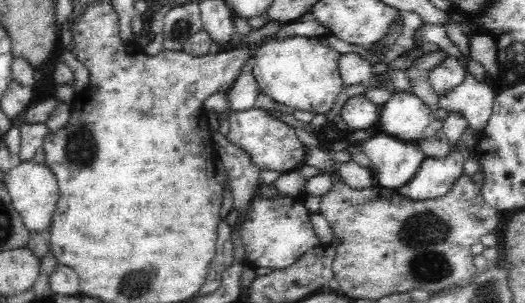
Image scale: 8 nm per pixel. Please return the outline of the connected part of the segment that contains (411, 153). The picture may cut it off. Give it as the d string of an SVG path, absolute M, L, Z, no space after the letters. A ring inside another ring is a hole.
M383 132L358 145L371 161L376 184L391 190L408 183L426 159L417 142L404 142Z

